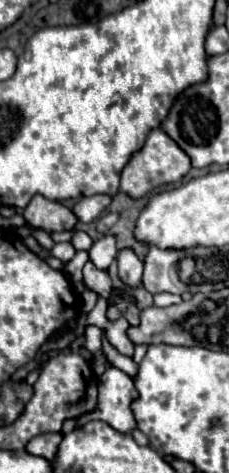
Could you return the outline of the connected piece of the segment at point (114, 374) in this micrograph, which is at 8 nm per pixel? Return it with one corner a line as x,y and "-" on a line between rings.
109,368
99,380
97,408
81,416
75,428
81,428
89,420
103,420
119,432
133,432
137,424
129,404
133,404
133,380
125,372

